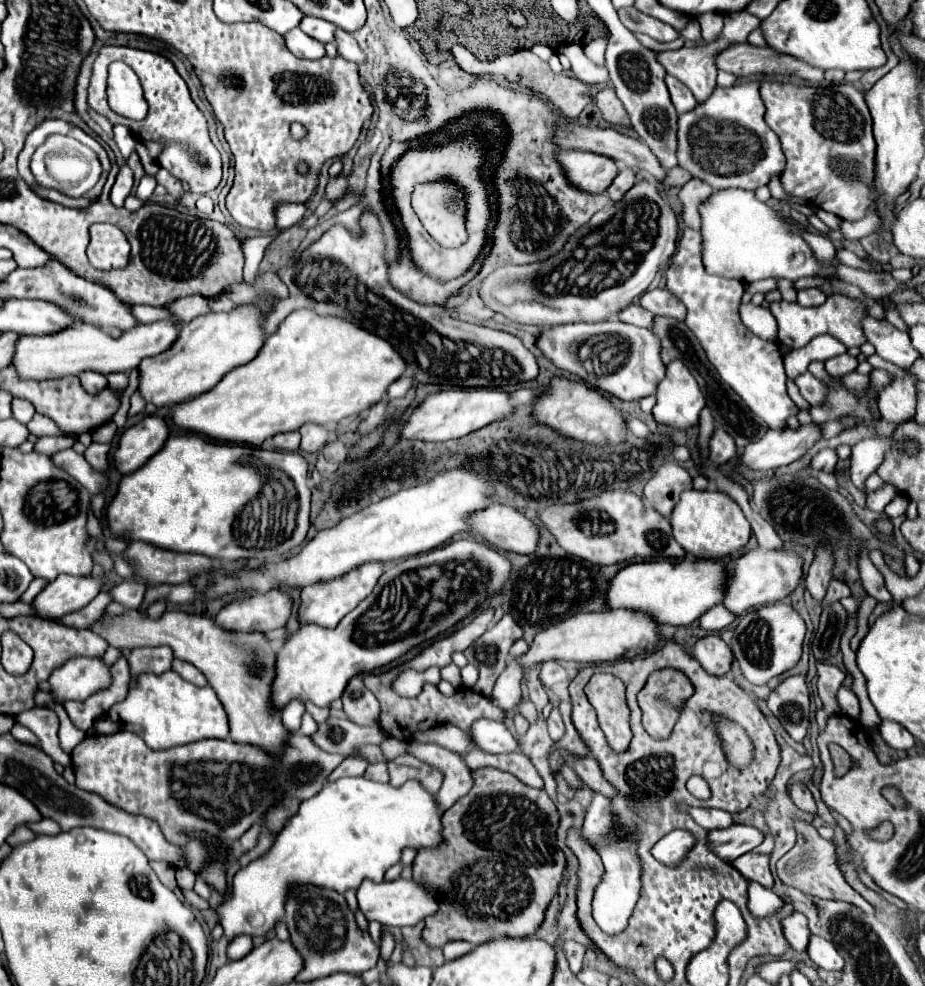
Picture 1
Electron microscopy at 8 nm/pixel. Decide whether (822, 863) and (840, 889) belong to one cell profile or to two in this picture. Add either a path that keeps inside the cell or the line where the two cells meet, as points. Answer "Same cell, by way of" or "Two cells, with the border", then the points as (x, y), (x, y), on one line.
Same cell, by way of (831, 884)

